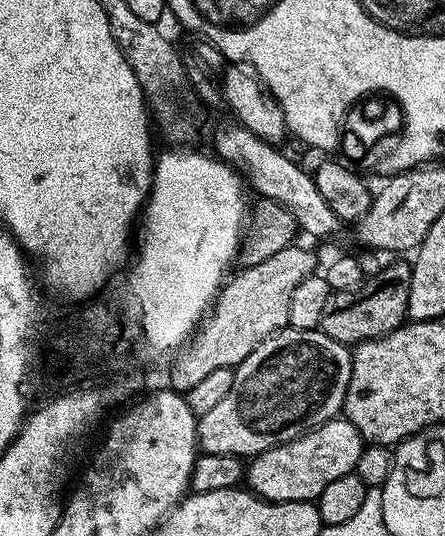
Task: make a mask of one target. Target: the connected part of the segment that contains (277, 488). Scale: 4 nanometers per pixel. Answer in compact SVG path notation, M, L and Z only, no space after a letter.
M339 415L319 429L311 429L303 437L249 458L244 469L244 481L249 492L257 493L265 501L317 502L320 491L324 491L328 483L357 470L363 448L364 442L358 428L345 416Z

